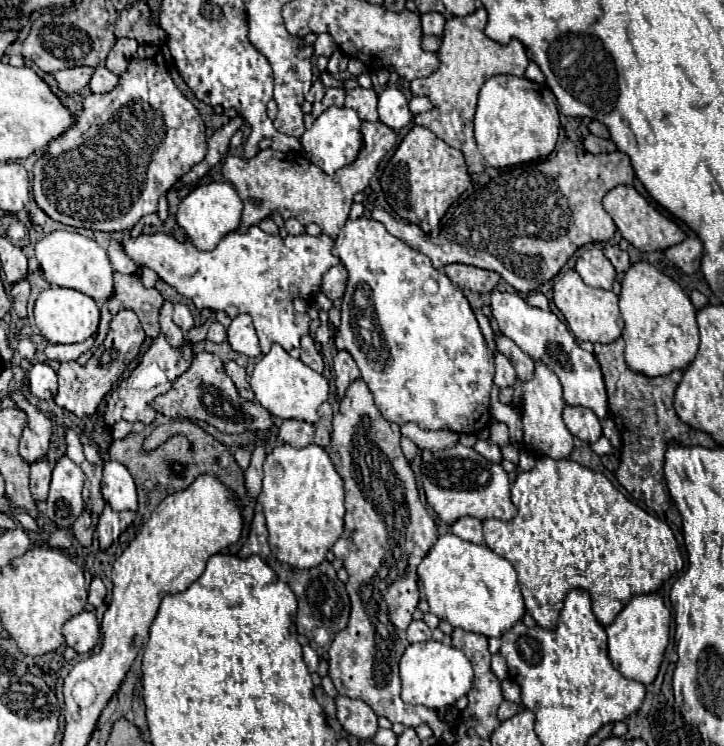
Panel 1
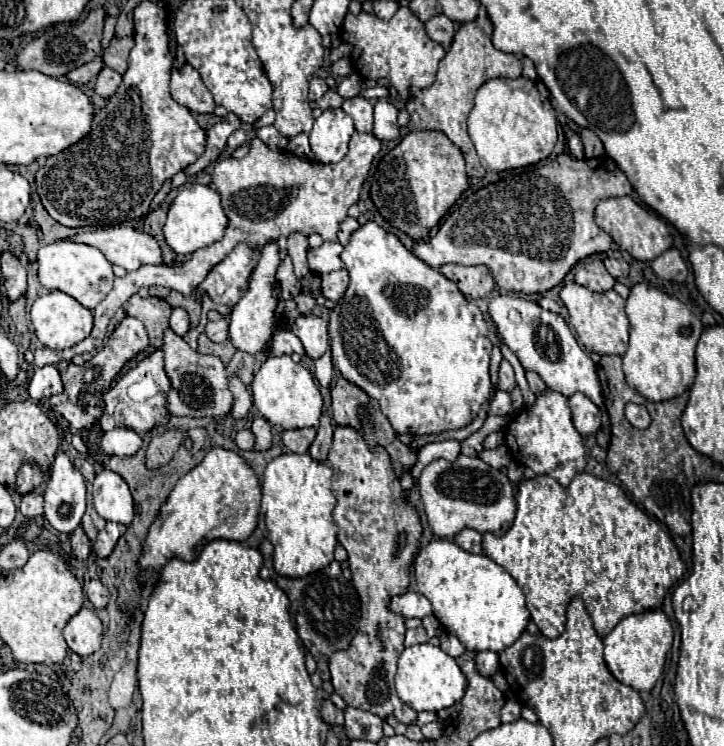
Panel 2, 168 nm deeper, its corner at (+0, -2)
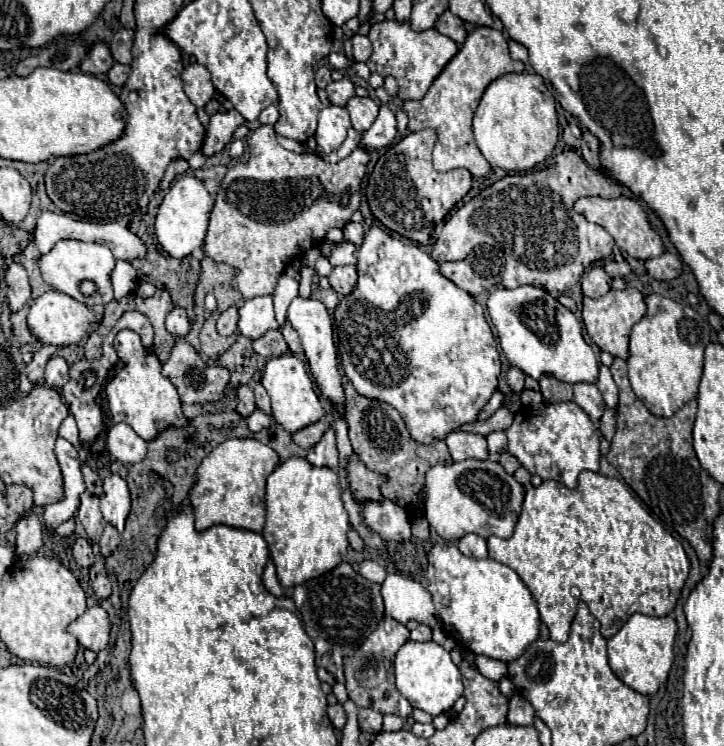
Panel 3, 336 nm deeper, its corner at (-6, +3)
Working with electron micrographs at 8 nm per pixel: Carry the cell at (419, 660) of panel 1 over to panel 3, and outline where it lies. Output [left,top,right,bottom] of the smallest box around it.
[394,641,464,717]

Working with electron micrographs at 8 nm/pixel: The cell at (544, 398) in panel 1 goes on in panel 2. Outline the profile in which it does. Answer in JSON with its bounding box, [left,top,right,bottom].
[506,390,586,488]

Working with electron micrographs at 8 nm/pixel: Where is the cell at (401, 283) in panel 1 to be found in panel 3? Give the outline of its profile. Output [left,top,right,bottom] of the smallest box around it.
[334,225,500,443]

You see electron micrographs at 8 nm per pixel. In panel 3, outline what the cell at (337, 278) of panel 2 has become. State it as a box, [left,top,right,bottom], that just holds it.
[330,265,356,295]

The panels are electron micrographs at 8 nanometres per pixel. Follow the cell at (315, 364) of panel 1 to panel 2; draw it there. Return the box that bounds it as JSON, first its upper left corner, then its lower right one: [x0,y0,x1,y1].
[268,330,304,356]

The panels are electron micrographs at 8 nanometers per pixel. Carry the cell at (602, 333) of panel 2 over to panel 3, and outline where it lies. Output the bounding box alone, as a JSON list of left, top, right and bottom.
[582,289,646,357]

